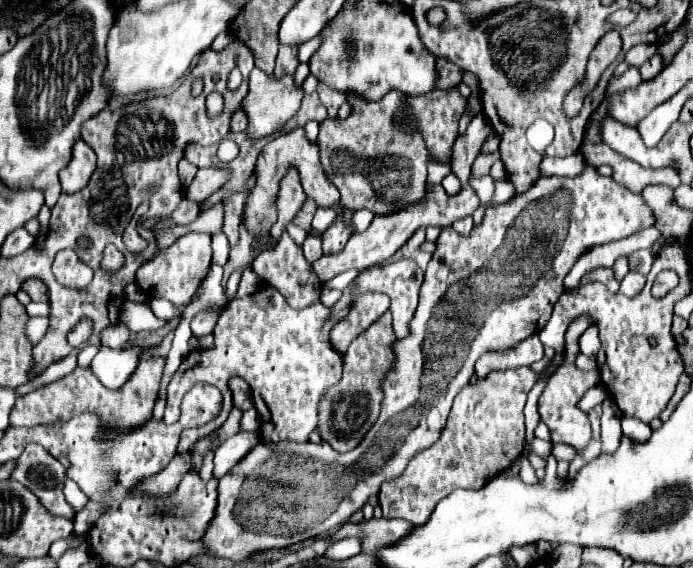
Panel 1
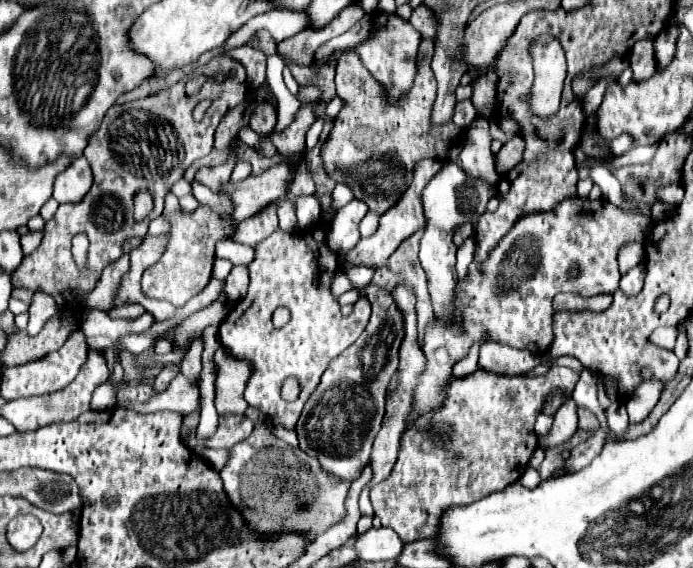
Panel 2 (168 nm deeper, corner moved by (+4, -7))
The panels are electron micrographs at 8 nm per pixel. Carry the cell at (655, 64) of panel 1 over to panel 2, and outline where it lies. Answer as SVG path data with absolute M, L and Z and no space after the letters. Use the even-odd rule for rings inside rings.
M671 25L667 29L663 29L655 41L653 41L653 47L655 47L655 61L657 61L657 69L663 69L667 67L667 63L671 63L673 59L673 53L675 53L675 39L677 39L677 29Z

